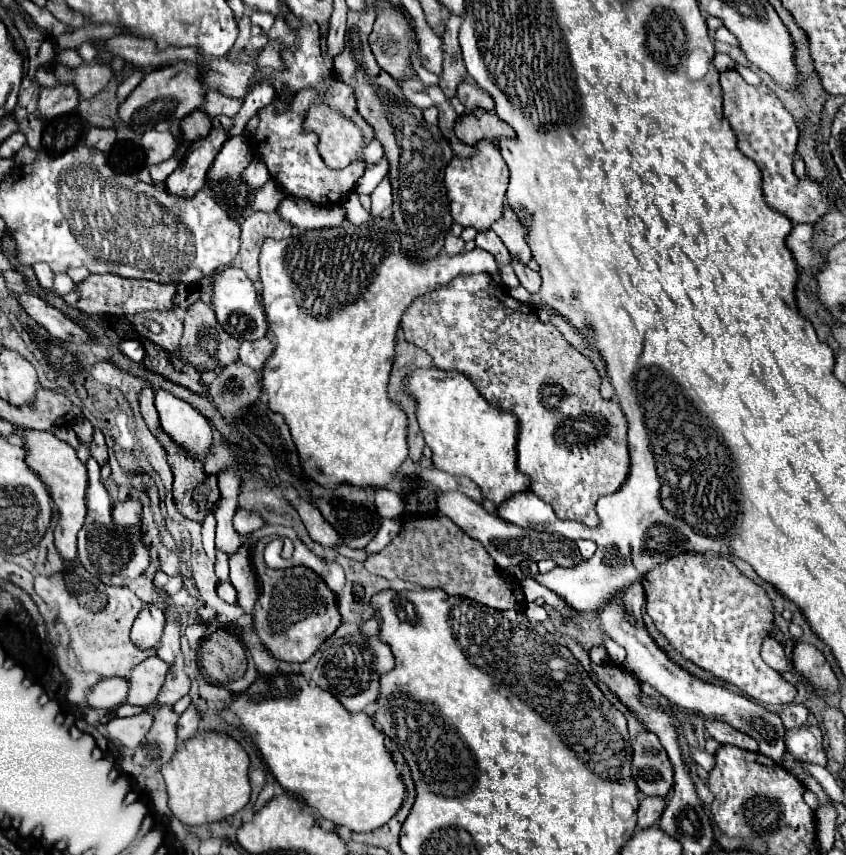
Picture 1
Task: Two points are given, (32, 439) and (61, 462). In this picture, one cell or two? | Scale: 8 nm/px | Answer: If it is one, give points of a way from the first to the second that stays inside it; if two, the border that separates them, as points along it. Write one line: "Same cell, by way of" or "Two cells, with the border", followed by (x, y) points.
Same cell, by way of (48, 453)

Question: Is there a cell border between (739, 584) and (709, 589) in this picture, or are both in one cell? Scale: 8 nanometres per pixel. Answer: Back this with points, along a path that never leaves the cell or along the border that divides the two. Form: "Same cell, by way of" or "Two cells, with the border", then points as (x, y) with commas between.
Same cell, by way of (724, 587)

